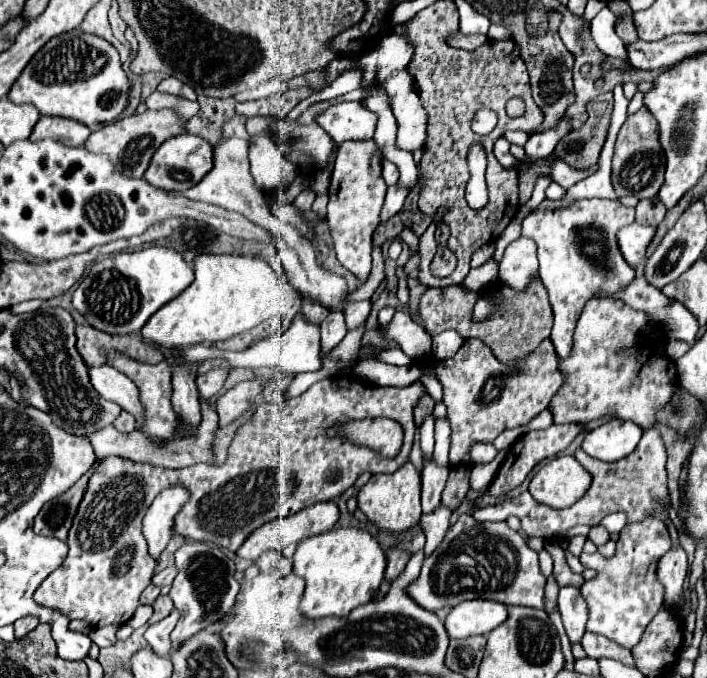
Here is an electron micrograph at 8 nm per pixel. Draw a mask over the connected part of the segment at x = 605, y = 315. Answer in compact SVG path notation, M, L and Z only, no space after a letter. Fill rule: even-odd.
M592 298L586 302L574 330L572 352L559 363L566 380L548 404L554 424L612 416L618 420L632 420L642 426L642 430L650 430L656 424L656 412L678 392L676 364L668 358L664 346L666 338L660 324L646 312L612 298ZM648 324L656 326L656 332L644 334Z

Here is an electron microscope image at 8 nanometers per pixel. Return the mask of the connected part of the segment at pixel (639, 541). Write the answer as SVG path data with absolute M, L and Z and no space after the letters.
M646 518L644 522L634 522L620 532L612 558L604 558L598 552L580 556L583 566L596 570L596 576L582 584L582 596L588 604L588 632L598 632L628 650L638 644L646 626L664 602L664 586L660 584L656 570L660 558L670 546L672 540L664 522L658 518Z

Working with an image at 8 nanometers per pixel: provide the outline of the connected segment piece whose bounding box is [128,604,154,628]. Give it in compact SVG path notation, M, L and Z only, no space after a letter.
M138 606L138 610L136 610L136 614L132 616L132 620L128 622L132 628L140 628L140 626L144 626L148 620L150 620L150 616L154 614L154 608L152 606Z

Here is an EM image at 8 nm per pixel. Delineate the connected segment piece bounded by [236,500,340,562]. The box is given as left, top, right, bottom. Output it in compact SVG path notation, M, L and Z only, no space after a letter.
M330 500L328 502L318 502L314 506L308 506L306 510L300 510L298 514L294 514L290 518L276 518L274 522L268 522L266 526L260 526L258 530L254 530L254 534L250 534L250 538L246 538L246 542L240 546L240 550L236 554L244 560L250 560L250 562L256 562L258 556L268 552L268 550L276 550L282 556L292 558L300 538L308 538L308 536L330 530L336 524L338 516L340 516L340 512L338 512L338 506L334 502L330 502Z

